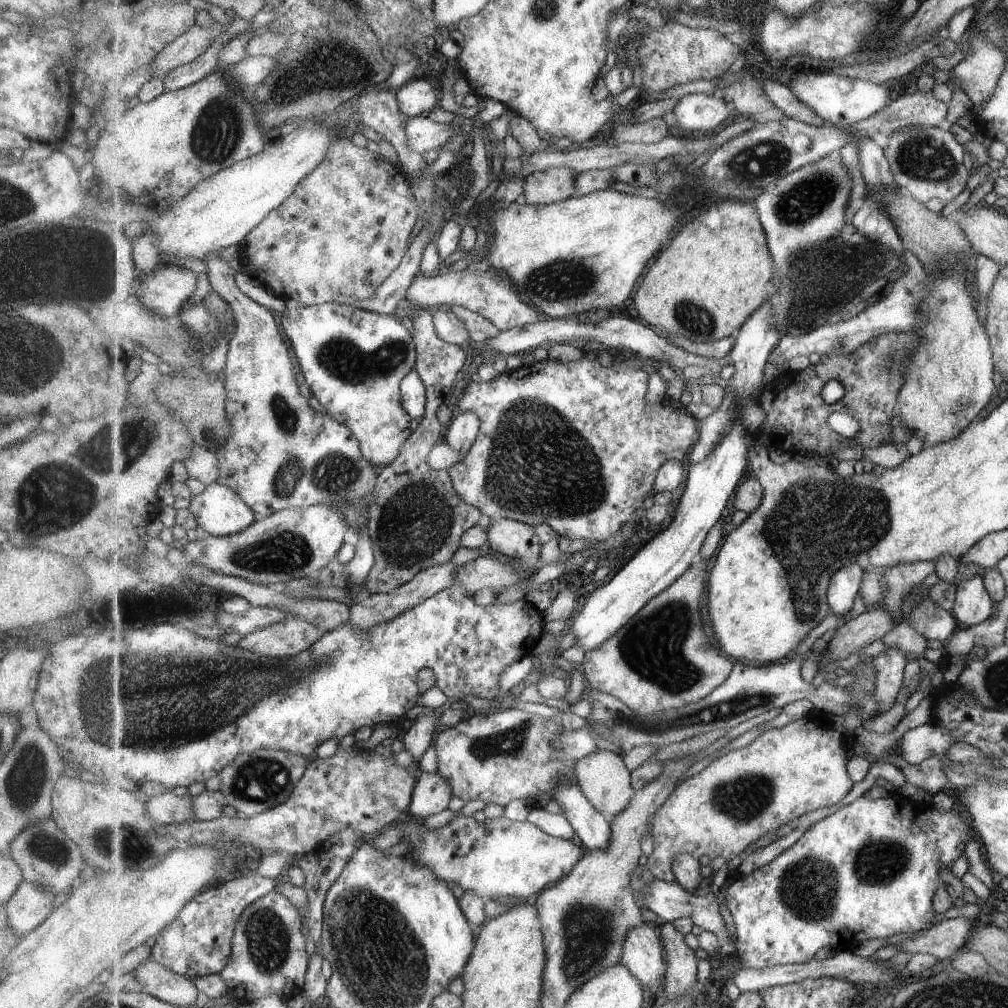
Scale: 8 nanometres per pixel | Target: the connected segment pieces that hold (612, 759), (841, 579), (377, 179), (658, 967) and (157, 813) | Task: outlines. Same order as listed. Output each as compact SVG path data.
M603 746L601 750L579 759L576 777L587 800L610 820L617 818L621 812L625 812L625 808L629 808L629 804L636 795L637 790L633 786L632 772L629 772L629 768L625 766L623 758L616 749L610 750Z
M851 564L836 572L828 590L831 614L842 617L851 612L855 596L859 594L864 584L865 572L860 564Z
M337 138L333 142L332 151L329 152L329 158L325 160L325 164L321 164L281 206L275 208L261 224L257 225L255 230L247 235L240 247L240 264L244 267L243 272L263 282L263 284L267 284L267 287L274 288L275 292L281 294L285 299L293 299L305 306L325 303L353 305L371 297L375 290L391 276L391 272L401 264L401 260L411 246L412 237L419 226L417 206L416 196L411 190L406 170L399 160L397 163L391 162L391 160L387 160L378 152L371 151L367 147L359 148L359 146L355 146L348 138Z
M650 923L633 928L633 932L629 932L629 938L625 940L624 955L621 958L621 963L631 969L641 981L641 986L653 997L662 997L666 994L665 978L668 975L668 964L664 941L661 940L662 938L657 936L657 930Z
M163 793L146 799L149 816L161 825L199 821L193 810L193 797Z

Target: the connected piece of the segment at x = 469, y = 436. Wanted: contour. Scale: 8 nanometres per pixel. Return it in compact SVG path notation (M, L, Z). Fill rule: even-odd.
M465 412L452 420L448 425L445 438L451 448L455 448L455 452L461 452L463 456L467 456L473 448L473 444L477 440L480 432L481 418L474 412Z

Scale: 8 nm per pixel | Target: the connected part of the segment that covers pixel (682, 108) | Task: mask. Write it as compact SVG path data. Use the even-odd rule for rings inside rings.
M719 92L711 95L691 93L683 96L675 106L673 115L681 134L698 136L700 132L713 132L731 116L733 105L725 102Z

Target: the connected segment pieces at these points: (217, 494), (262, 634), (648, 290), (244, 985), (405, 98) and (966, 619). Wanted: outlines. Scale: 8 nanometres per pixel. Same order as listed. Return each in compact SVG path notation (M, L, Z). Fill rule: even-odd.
M219 483L206 486L200 495L191 498L189 509L197 518L199 527L210 535L218 537L239 534L247 530L251 524L255 524L259 518L237 492Z
M290 616L287 620L256 629L239 641L239 647L265 658L292 658L319 642L319 630L308 620Z
M729 198L710 203L707 210L701 210L697 218L689 221L669 240L648 268L633 299L640 318L658 332L697 342L721 340L740 330L749 316L768 299L769 285L775 273L768 233L765 234L763 228L760 213L753 202Z
M269 892L254 902L237 920L233 941L233 954L220 977L230 994L245 1004L261 1000L263 996L279 996L289 1000L301 994L305 974L309 968L309 951L305 950L301 916L297 908L279 892Z
M422 74L411 78L405 85L399 87L396 93L398 96L399 108L407 118L426 116L429 112L433 112L433 110L439 106L439 100L441 100L440 89L435 88L429 80L425 80L422 77Z
M975 576L973 580L961 582L957 586L956 598L951 608L960 627L974 627L991 618L995 601L985 586L984 578Z

